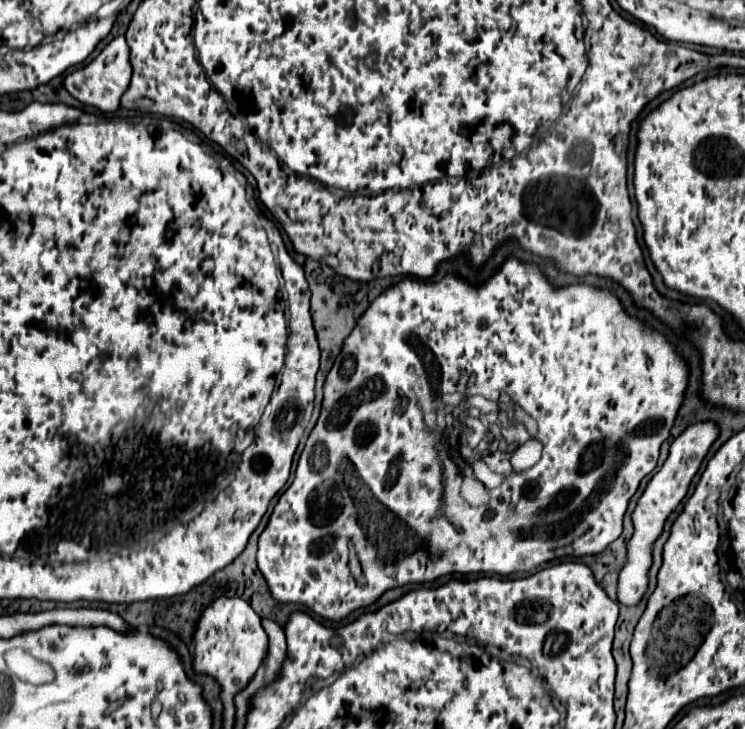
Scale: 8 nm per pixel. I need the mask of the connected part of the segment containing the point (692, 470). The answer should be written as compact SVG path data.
M699 422L689 426L679 438L673 440L671 448L669 448L669 456L663 462L663 466L659 468L659 472L651 478L649 486L645 488L643 496L639 498L639 504L633 512L633 524L635 524L635 534L629 542L629 552L627 552L627 564L619 574L619 592L617 592L617 600L625 606L635 606L641 596L647 590L647 570L651 566L651 546L657 540L657 536L663 530L663 524L667 520L667 516L677 508L677 504L685 498L689 484L693 480L693 476L697 474L709 446L715 442L719 430L713 422Z

